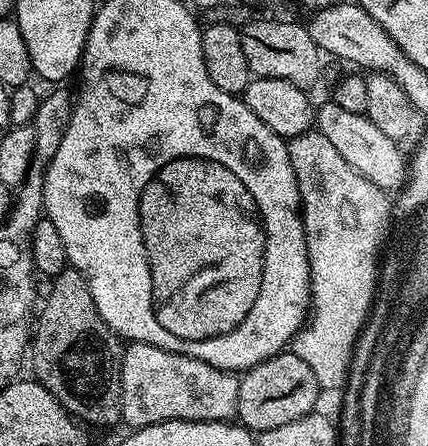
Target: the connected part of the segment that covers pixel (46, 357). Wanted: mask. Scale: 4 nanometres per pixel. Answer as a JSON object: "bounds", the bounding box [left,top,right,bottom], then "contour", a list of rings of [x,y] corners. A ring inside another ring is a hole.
{"bounds":[29,268,124,428],"contour":[[[76,268],[61,270],[50,281],[51,289],[43,300],[43,309],[38,309],[37,319],[33,324],[33,343],[29,348],[29,360],[35,367],[34,379],[38,380],[61,406],[75,417],[76,421],[95,428],[111,428],[120,423],[123,415],[121,406],[121,362],[123,361],[124,341],[101,318],[89,290],[89,282]]]}

